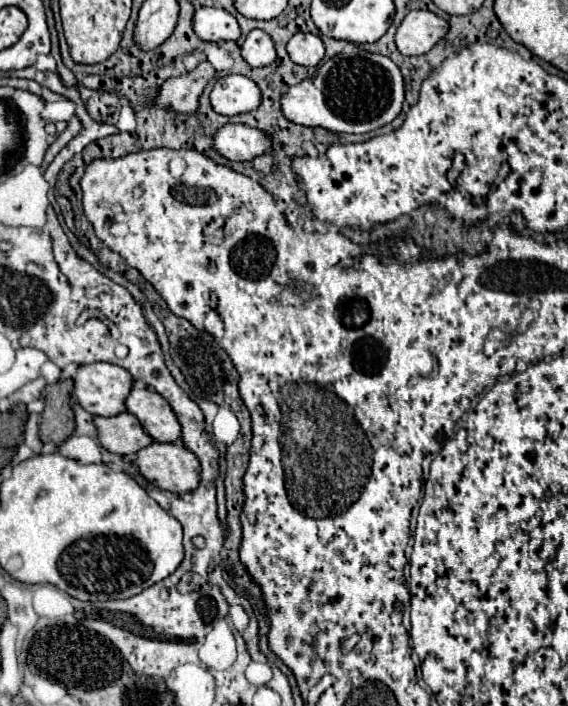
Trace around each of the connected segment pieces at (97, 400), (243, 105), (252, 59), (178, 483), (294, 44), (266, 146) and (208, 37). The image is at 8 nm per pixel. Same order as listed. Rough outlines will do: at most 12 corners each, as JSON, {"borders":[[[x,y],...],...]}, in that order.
{"borders":[[[116,364],[80,366],[78,404],[96,416],[126,412],[132,374]],[[248,76],[216,80],[210,102],[218,114],[256,110],[262,92]],[[252,30],[242,44],[250,66],[276,60],[274,40],[264,30]],[[182,444],[146,446],[138,468],[176,494],[196,490],[200,460]],[[310,32],[294,34],[288,54],[300,66],[318,66],[324,44]],[[228,124],[214,146],[228,160],[254,160],[272,148],[258,128]],[[200,8],[194,30],[206,42],[238,40],[238,20],[224,8]]]}

